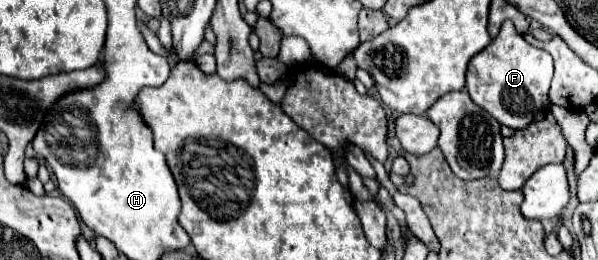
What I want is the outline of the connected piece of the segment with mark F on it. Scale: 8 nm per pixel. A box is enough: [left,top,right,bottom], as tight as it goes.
[467,21,553,129]

